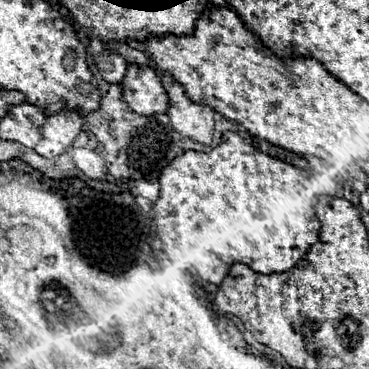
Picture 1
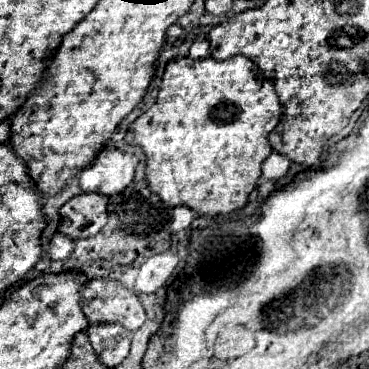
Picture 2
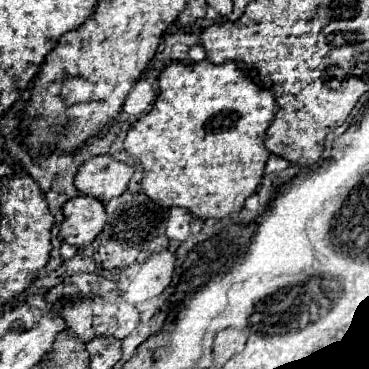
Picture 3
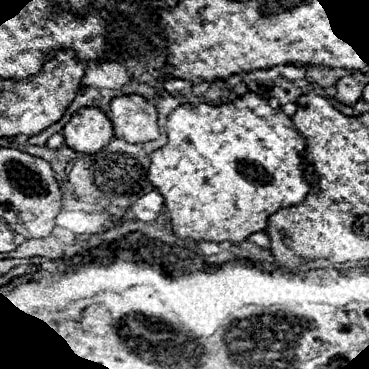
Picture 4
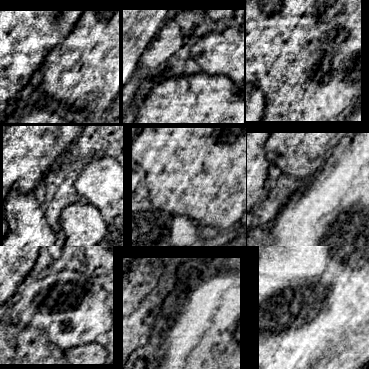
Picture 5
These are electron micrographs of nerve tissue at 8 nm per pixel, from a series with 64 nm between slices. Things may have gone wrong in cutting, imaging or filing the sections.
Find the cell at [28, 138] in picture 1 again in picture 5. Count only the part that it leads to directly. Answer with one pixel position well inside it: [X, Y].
[84, 359]

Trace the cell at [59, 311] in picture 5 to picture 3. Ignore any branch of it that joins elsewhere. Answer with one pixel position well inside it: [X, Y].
[94, 307]

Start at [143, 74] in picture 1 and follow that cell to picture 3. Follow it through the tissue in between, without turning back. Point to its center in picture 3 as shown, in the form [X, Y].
[84, 216]

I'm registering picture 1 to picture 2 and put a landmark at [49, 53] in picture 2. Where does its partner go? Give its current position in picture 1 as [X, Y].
[303, 47]

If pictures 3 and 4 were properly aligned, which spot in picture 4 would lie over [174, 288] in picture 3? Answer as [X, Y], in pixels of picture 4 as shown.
[100, 245]

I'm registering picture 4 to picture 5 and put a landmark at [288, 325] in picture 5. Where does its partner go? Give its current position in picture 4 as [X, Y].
[139, 347]

